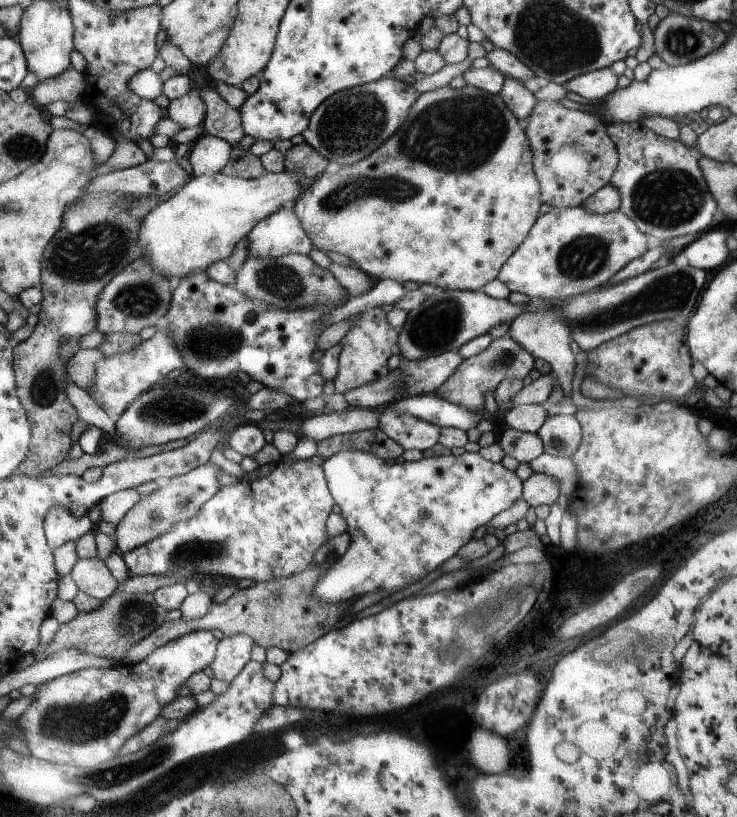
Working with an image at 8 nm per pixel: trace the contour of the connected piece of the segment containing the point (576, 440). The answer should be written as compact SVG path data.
M549 415L536 430L544 452L554 457L570 457L579 447L582 432L573 415Z

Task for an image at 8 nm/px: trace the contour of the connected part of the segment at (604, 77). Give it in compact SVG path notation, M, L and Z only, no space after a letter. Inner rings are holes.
M605 67L574 76L562 85L565 90L593 101L602 99L615 89L617 77L609 67Z

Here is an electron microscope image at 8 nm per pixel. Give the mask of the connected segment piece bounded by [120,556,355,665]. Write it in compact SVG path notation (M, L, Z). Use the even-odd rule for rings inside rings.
M329 556L318 565L312 562L304 571L297 574L271 577L266 581L251 582L248 587L243 589L237 588L223 603L212 602L207 614L201 618L188 621L179 618L161 623L155 631L151 631L138 641L120 662L123 665L139 662L150 652L163 647L172 639L191 631L210 631L214 628L220 630L225 637L235 633L246 634L251 637L254 644L263 646L265 649L269 646L276 646L286 653L297 651L324 635L343 616L343 612L349 608L349 604L355 602L353 599L347 599L346 601L326 603L320 601L313 594L313 588L315 588L320 576L330 566L331 560L335 560L335 556ZM272 594L278 595L279 600L269 602L269 600L273 600L273 598L269 598Z

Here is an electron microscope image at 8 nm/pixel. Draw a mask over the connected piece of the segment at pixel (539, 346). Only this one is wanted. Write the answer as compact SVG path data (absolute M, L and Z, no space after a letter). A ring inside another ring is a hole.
M537 311L536 313L524 313L516 316L509 323L508 335L513 337L528 353L532 353L535 359L543 359L549 363L550 372L557 377L564 396L569 399L571 394L571 377L573 376L574 358L569 349L570 330L564 319L556 311Z

